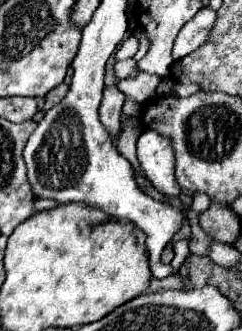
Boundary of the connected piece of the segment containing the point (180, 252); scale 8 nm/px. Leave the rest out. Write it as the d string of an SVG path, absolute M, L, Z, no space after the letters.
M181 238L181 240L177 240L175 244L173 244L173 250L175 250L175 258L173 258L173 262L171 262L171 266L175 266L177 270L181 268L181 264L183 264L183 260L189 256L189 238Z

